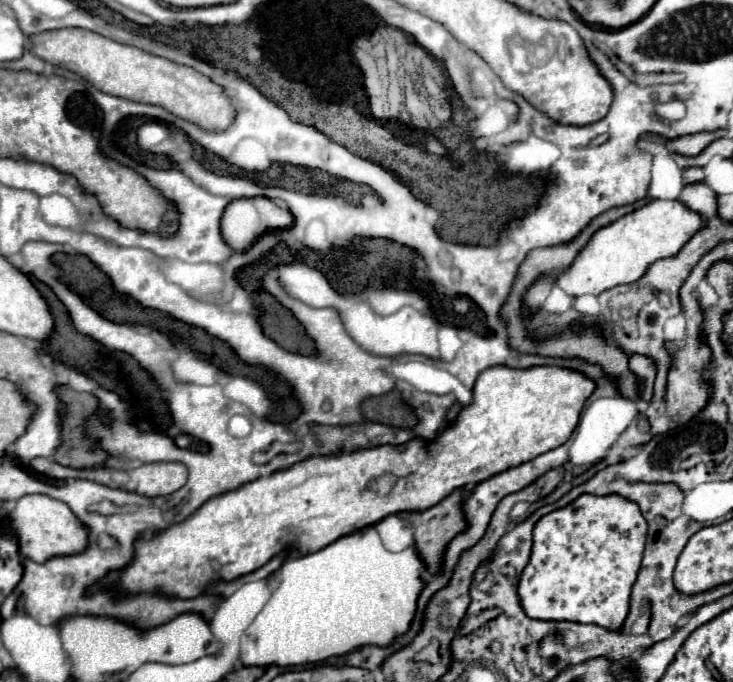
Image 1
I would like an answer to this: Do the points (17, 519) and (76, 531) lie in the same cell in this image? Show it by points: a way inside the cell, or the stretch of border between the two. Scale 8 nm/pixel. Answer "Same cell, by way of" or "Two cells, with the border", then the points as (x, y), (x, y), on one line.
Same cell, by way of (47, 523)

